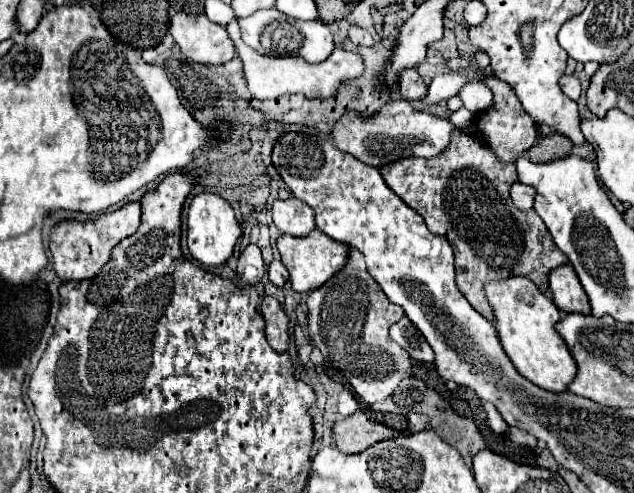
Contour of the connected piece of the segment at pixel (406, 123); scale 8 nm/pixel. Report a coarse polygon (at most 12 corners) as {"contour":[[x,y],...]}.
{"contour":[[389,102],[377,116],[345,114],[339,150],[369,166],[437,156],[453,124]]}

